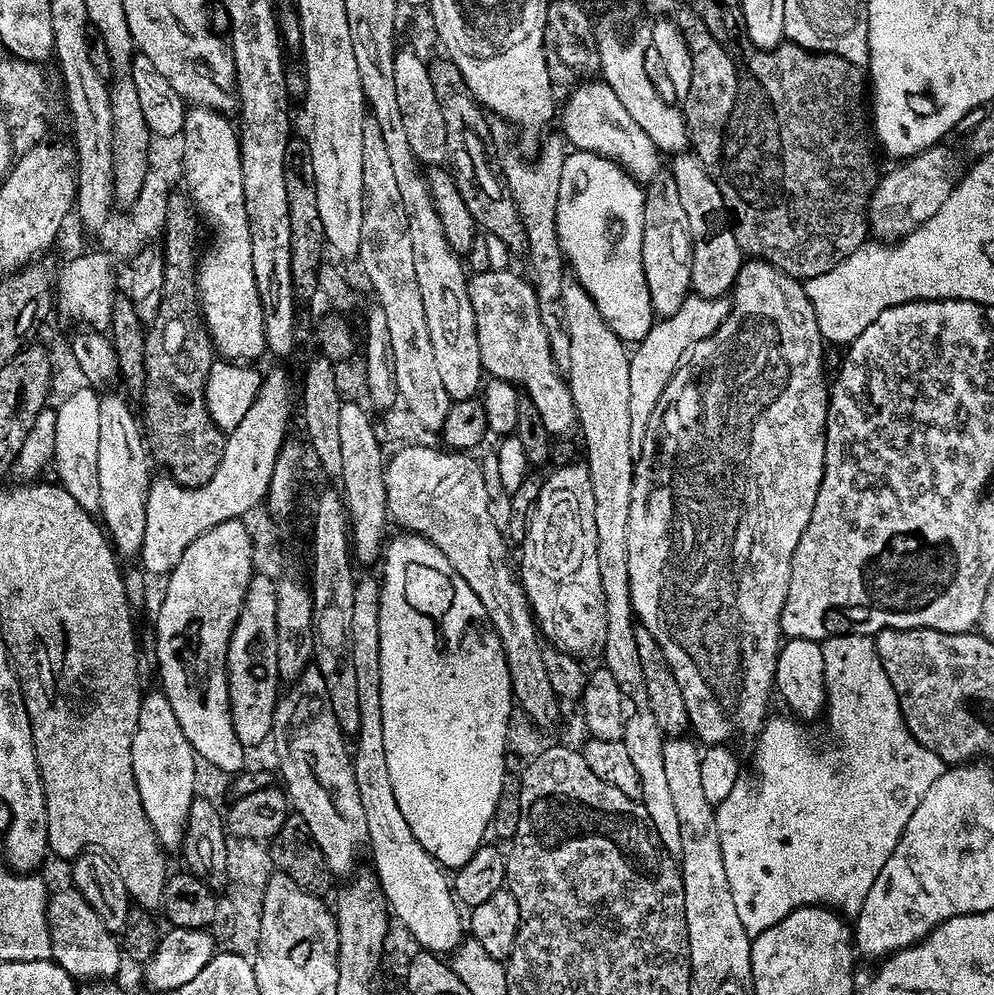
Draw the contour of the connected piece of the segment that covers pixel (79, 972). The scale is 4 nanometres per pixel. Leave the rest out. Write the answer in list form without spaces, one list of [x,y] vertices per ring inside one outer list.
[[[65,886],[49,895],[48,929],[52,959],[74,978],[116,978],[119,974],[121,941],[110,930],[106,930],[106,926],[102,926],[102,918],[94,914],[86,898],[82,898],[75,888]]]

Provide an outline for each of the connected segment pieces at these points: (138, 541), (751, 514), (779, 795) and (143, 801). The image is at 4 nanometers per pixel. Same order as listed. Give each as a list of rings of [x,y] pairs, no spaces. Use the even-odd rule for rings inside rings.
[[[114,394],[105,395],[101,399],[98,410],[98,512],[99,515],[104,515],[102,524],[115,551],[123,557],[122,555],[132,556],[135,552],[137,555],[144,546],[150,453],[138,423],[137,413],[135,416],[128,409],[128,404],[122,397],[110,395]]]
[[[750,258],[743,261],[734,287],[730,292],[730,307],[728,309],[728,317],[720,326],[705,340],[699,341],[696,348],[690,355],[669,375],[668,383],[664,386],[664,391],[661,392],[658,402],[654,406],[654,410],[650,414],[650,418],[644,427],[643,436],[638,440],[638,455],[634,460],[634,471],[632,474],[632,501],[630,502],[630,522],[629,522],[629,554],[628,554],[628,570],[626,579],[628,579],[628,596],[632,599],[632,608],[636,611],[636,616],[641,620],[642,628],[649,632],[654,639],[657,640],[658,646],[661,647],[662,653],[665,655],[666,662],[671,662],[674,656],[684,656],[690,660],[690,664],[696,668],[698,678],[702,680],[702,684],[708,686],[710,694],[714,696],[716,704],[722,706],[722,716],[720,710],[714,710],[710,702],[700,704],[700,702],[685,702],[686,712],[690,723],[691,731],[696,731],[695,739],[701,745],[704,744],[724,744],[731,738],[735,732],[740,732],[743,728],[759,729],[765,723],[764,715],[768,712],[768,695],[773,695],[774,681],[776,678],[776,655],[780,653],[782,644],[782,633],[780,630],[780,615],[782,614],[782,606],[786,602],[786,594],[788,593],[788,583],[790,582],[790,570],[792,569],[792,559],[794,558],[794,550],[798,546],[798,542],[802,538],[802,534],[806,530],[806,526],[810,522],[810,514],[814,514],[814,502],[818,498],[818,486],[822,482],[822,474],[824,473],[824,428],[828,425],[828,393],[830,391],[829,381],[824,381],[824,348],[826,349],[826,341],[820,335],[820,326],[816,321],[816,311],[812,305],[812,300],[807,297],[805,285],[797,278],[794,278],[788,273],[782,271],[775,264],[764,258]],[[736,582],[744,582],[746,584],[746,612],[738,612],[736,606],[736,598],[734,598],[734,590],[732,586]],[[740,616],[746,616],[746,622],[740,620]]]
[[[832,636],[823,641],[822,658],[826,704],[832,707],[832,728],[844,745],[833,756],[819,756],[804,745],[794,725],[765,723],[758,732],[752,772],[741,771],[732,783],[730,794],[714,808],[734,906],[751,937],[782,922],[796,908],[827,906],[845,917],[856,917],[866,894],[870,894],[870,886],[874,886],[874,878],[878,878],[878,870],[894,854],[894,846],[898,846],[910,814],[914,814],[924,791],[946,767],[928,748],[915,750],[909,756],[892,752],[891,742],[884,740],[880,733],[876,724],[885,720],[899,725],[902,717],[897,711],[896,692],[888,681],[873,637]]]
[[[155,690],[143,697],[140,702],[138,726],[132,739],[132,769],[140,795],[140,805],[146,810],[146,818],[156,831],[156,838],[165,849],[179,849],[184,842],[184,830],[188,823],[188,811],[197,790],[194,786],[196,751],[191,742],[182,734],[182,726],[178,726],[178,718],[174,718],[174,710],[170,710],[170,702],[163,691]]]

